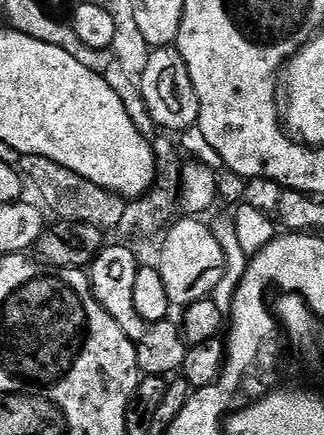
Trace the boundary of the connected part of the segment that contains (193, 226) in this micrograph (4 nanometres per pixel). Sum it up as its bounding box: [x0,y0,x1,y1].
[157,218,226,306]

